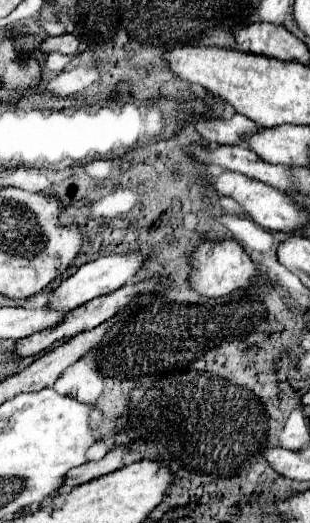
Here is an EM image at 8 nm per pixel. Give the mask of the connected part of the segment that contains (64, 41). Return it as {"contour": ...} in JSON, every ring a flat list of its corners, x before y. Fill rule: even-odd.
{"contour":[[57,35,57,37,47,37,41,41,41,51,45,55,57,51,63,55,77,55,77,47,79,47,79,39,75,35]]}

